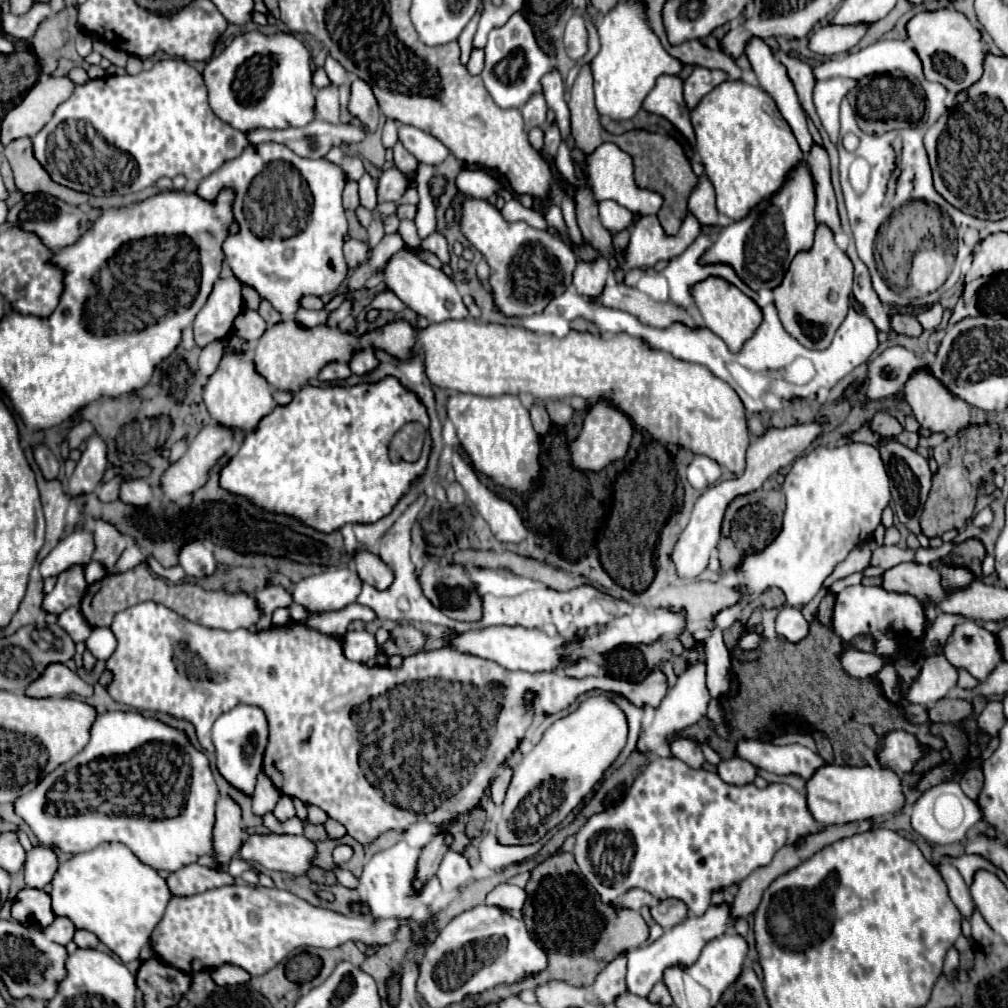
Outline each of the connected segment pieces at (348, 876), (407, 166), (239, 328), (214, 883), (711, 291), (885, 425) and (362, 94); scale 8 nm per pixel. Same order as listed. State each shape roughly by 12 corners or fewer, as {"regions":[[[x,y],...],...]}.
{"regions":[[[337,867],[333,873],[338,883],[354,889],[359,885],[358,878],[351,872]],[[401,142],[393,146],[401,172],[417,172],[417,158]],[[245,308],[235,318],[235,336],[255,344],[267,322]],[[191,864],[173,872],[167,884],[175,896],[191,896],[235,878]],[[725,278],[691,288],[705,326],[735,352],[759,306]],[[883,410],[873,416],[871,426],[881,436],[899,436],[903,426]],[[363,80],[351,84],[349,112],[373,134],[379,124],[377,100]]]}

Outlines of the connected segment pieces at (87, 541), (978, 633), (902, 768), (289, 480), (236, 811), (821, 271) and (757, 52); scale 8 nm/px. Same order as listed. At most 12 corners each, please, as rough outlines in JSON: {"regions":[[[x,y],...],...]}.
{"regions":[[[91,530],[63,538],[39,564],[43,578],[73,564],[87,566]],[[977,622],[955,626],[944,655],[985,680],[1001,662],[997,638]],[[903,730],[885,734],[879,762],[911,772],[925,754],[921,742]],[[303,386],[243,438],[219,486],[329,534],[423,474],[391,462],[415,394]],[[231,796],[217,800],[215,858],[229,862],[245,830],[241,806]],[[819,224],[773,288],[783,328],[831,344],[847,316],[853,266]],[[757,36],[745,44],[759,86],[775,100],[801,152],[813,148],[787,68]]]}

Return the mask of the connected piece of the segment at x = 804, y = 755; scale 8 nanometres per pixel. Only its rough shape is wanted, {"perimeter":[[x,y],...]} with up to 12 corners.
{"perimeter":[[741,738],[735,756],[773,774],[809,778],[821,756],[805,746]]}

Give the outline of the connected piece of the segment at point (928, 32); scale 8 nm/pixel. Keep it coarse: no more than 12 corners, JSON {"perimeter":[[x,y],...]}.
{"perimeter":[[955,8],[905,30],[927,80],[957,94],[983,74],[987,46]]}

